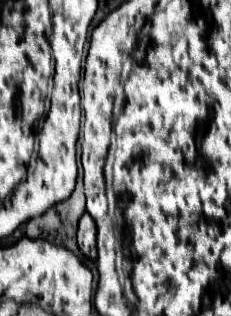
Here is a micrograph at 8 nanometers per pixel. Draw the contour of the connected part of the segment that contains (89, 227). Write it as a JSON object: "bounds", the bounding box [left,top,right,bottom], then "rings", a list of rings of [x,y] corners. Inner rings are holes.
{"bounds":[76,213,96,261],"rings":[[[88,213],[82,215],[80,223],[78,223],[78,233],[76,233],[76,241],[80,251],[94,261],[96,259],[96,225],[92,221],[92,217]]]}

